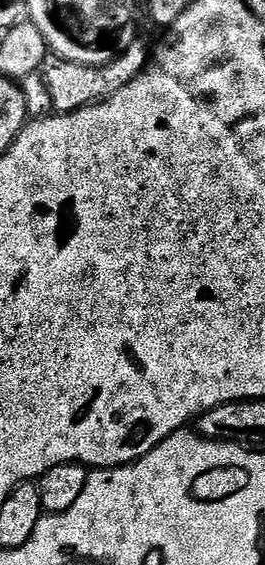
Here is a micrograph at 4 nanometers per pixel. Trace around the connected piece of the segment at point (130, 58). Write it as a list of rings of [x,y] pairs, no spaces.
[[[142,37],[134,39],[132,45],[128,45],[128,49],[124,49],[116,58],[108,61],[108,65],[99,67],[76,65],[74,61],[64,61],[60,57],[47,54],[40,74],[44,85],[47,86],[48,97],[52,99],[54,111],[59,115],[67,115],[112,97],[112,93],[120,93],[120,89],[124,89],[128,81],[132,81],[140,72],[146,70],[146,65],[152,58],[152,47],[150,51],[144,39]]]

